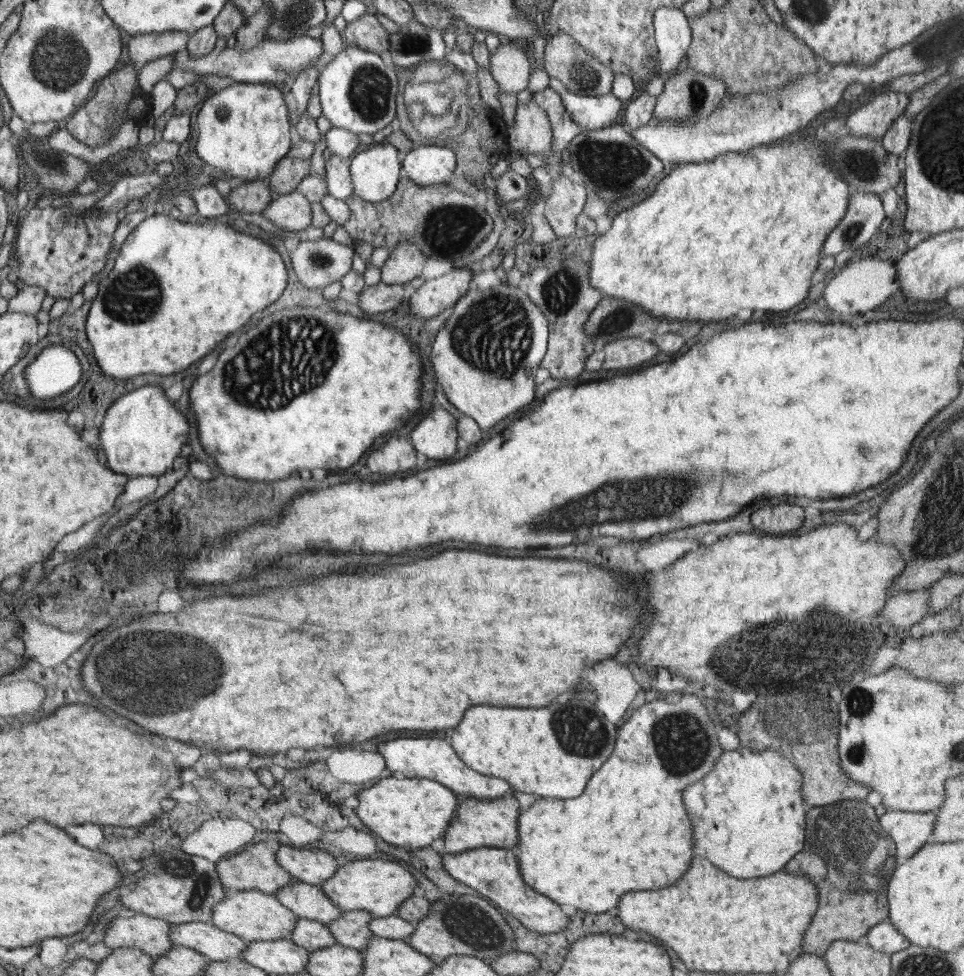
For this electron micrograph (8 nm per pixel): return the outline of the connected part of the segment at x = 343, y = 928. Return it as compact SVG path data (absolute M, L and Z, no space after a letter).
M352 910L344 912L340 918L327 925L336 939L336 944L360 951L366 949L369 938L374 935L369 927L369 920L374 920L376 917L366 911Z

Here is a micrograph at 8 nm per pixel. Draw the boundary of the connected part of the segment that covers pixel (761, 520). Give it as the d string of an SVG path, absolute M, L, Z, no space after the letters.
M791 504L791 512L782 510L784 506L762 508L752 514L752 524L762 534L785 535L791 530L799 530L803 526L804 508Z

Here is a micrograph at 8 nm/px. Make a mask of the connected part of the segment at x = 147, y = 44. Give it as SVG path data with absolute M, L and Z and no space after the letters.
M167 31L162 33L141 33L134 35L128 42L128 56L138 65L138 77L142 67L161 57L185 52L189 33Z

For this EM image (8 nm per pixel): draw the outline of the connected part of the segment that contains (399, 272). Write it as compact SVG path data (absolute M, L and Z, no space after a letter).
M403 240L381 268L381 280L386 284L412 282L421 276L428 258L413 242Z

